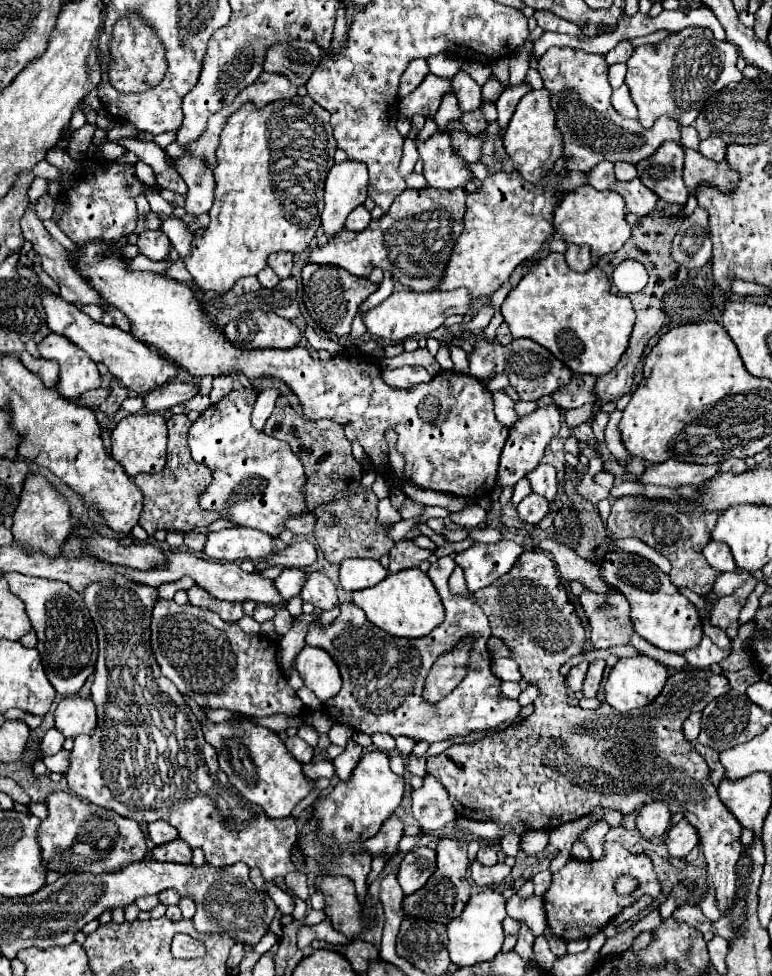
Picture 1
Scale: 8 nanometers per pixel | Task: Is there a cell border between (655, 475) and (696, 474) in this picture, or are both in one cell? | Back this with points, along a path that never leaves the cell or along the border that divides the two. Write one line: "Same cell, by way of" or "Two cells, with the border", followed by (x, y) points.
Same cell, by way of (675, 477)

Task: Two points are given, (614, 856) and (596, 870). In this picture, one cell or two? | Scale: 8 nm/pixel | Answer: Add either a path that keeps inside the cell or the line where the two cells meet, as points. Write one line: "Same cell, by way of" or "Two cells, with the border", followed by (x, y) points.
Same cell, by way of (606, 865)

